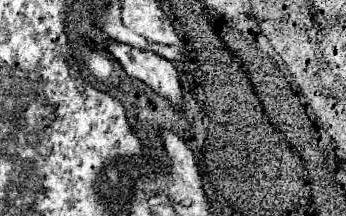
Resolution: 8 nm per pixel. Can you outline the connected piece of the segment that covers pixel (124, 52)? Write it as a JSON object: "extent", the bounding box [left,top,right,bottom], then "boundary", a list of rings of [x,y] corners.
{"extent":[105,40,181,104],"boundary":[[[107,40],[105,48],[111,56],[115,56],[115,60],[129,76],[145,82],[173,104],[181,104],[181,82],[173,62],[161,58],[155,52],[143,52],[139,48],[131,48],[129,44],[119,44],[115,40]]]}

